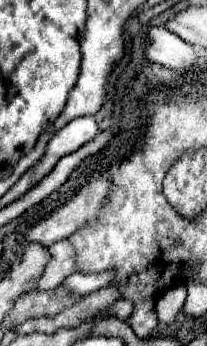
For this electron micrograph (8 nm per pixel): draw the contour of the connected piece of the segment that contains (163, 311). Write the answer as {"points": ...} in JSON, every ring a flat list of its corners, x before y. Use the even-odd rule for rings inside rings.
{"points":[[175,284,160,295,155,304,158,319,164,323,172,323,180,313,186,297,187,289,184,284]]}

